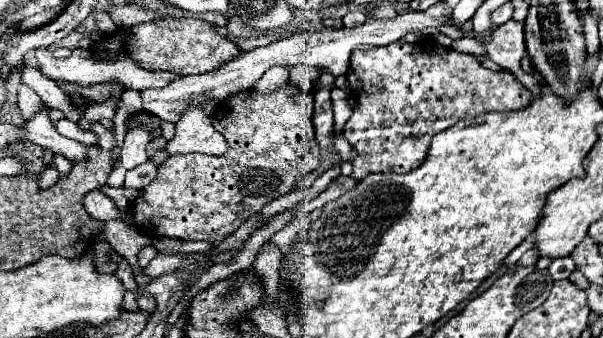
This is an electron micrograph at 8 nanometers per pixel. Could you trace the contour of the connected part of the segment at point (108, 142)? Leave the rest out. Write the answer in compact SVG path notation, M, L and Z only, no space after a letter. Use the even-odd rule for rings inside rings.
M95 123L92 125L91 131L93 131L98 136L98 145L102 149L110 151L115 146L114 141L114 128L111 130L105 130L104 126L100 123Z

